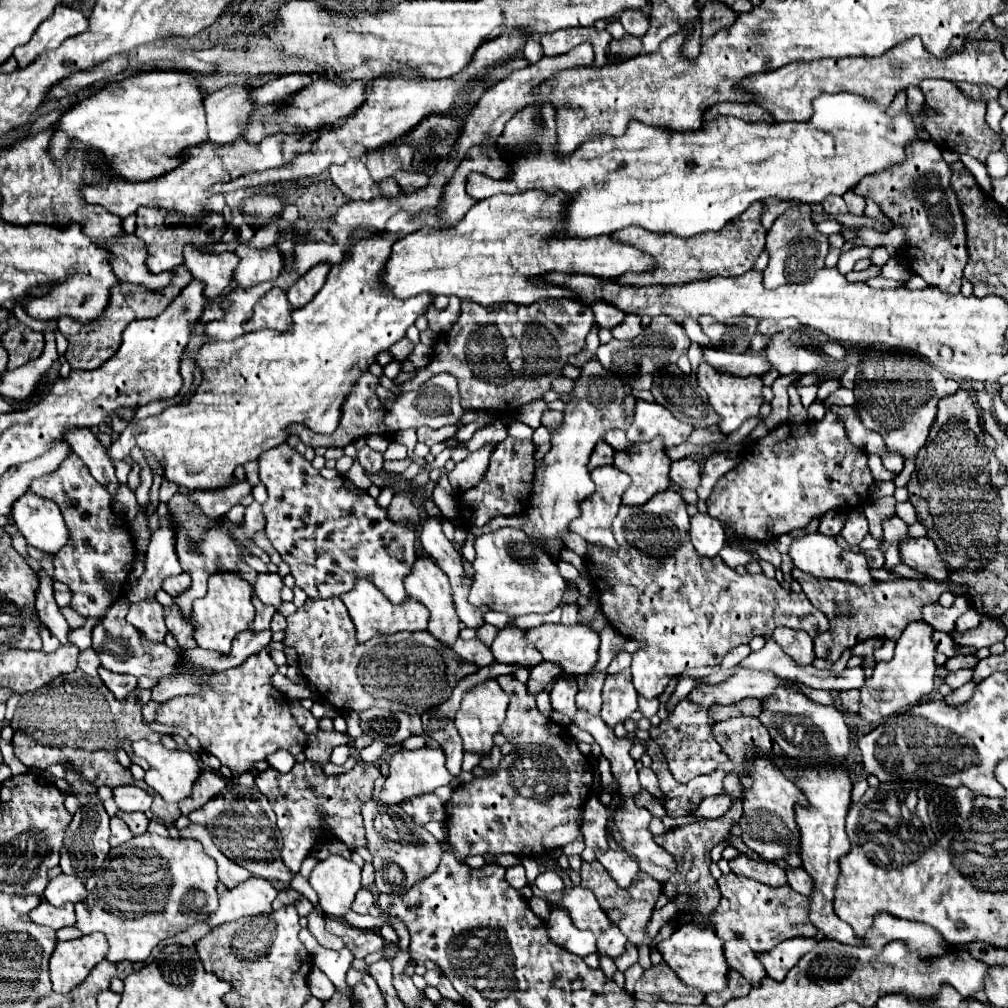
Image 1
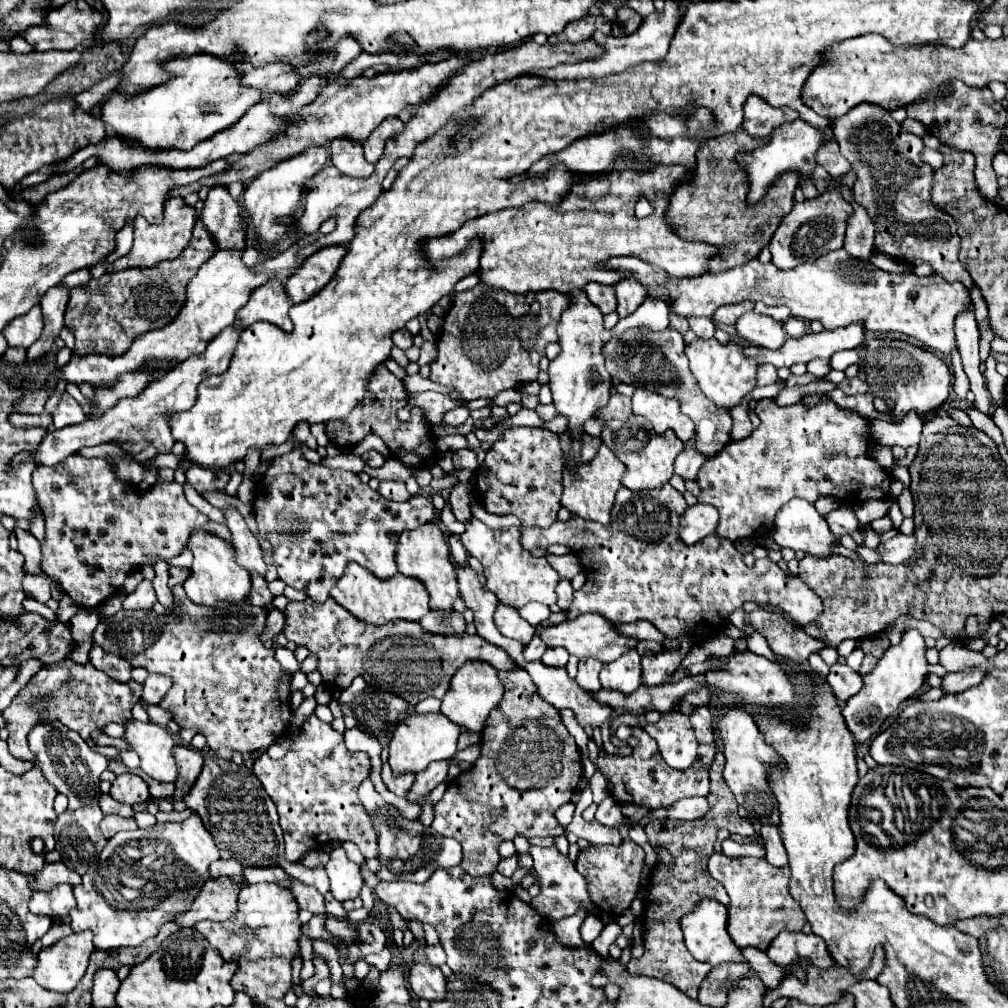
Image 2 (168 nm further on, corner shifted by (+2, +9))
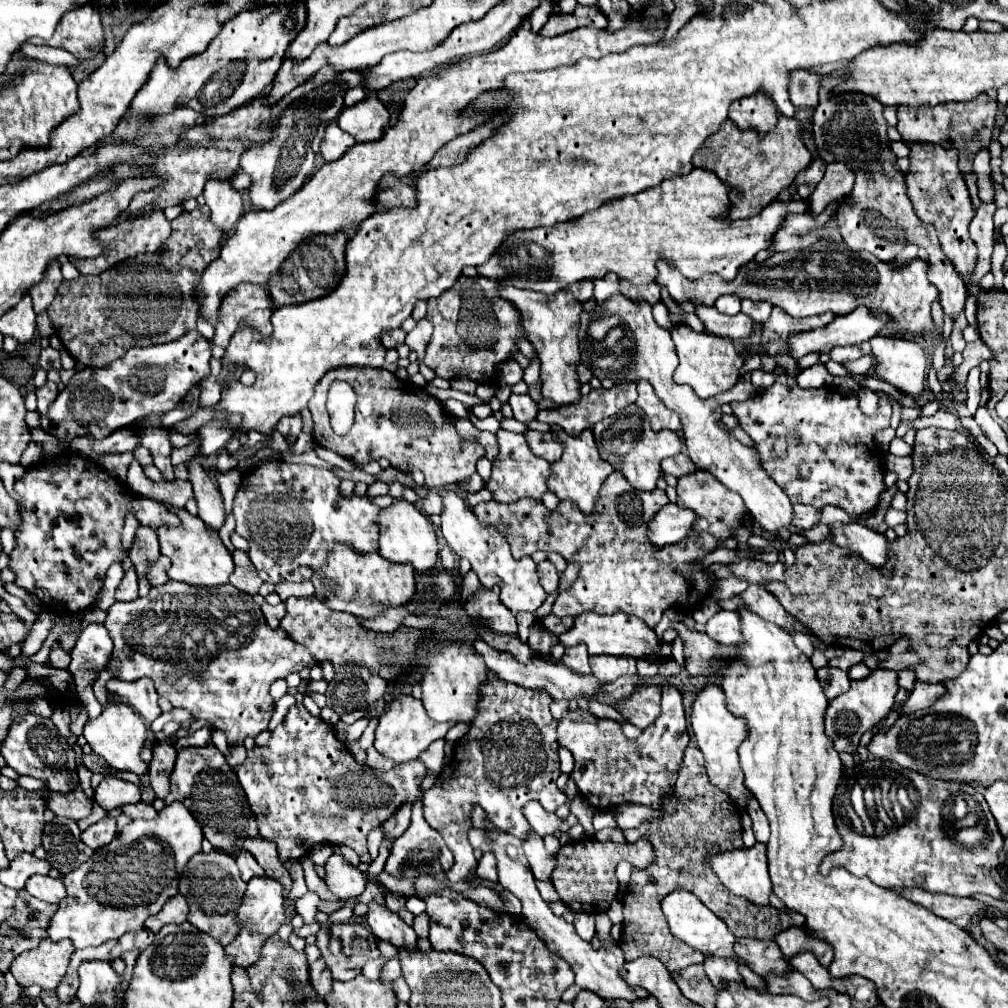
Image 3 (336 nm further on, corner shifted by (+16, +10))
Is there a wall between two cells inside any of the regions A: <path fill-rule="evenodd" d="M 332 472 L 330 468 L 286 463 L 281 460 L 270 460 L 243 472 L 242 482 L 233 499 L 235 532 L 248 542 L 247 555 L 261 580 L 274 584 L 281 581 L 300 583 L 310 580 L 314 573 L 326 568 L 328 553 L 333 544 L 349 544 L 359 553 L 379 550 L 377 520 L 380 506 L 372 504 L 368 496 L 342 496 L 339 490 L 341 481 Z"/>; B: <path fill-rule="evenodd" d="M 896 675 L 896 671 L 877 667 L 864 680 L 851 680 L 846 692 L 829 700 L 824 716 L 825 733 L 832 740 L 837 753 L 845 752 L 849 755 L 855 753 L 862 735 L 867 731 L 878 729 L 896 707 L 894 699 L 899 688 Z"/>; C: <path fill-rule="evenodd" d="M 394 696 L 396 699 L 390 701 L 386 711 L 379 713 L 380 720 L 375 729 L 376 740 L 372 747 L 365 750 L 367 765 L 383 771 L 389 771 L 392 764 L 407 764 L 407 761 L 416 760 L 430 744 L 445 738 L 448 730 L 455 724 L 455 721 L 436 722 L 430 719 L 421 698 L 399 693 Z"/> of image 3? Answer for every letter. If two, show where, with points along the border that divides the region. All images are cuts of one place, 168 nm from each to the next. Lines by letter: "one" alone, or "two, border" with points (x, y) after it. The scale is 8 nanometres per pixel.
A: one
B: one
C: two, border (372, 746), (382, 755), (392, 763)

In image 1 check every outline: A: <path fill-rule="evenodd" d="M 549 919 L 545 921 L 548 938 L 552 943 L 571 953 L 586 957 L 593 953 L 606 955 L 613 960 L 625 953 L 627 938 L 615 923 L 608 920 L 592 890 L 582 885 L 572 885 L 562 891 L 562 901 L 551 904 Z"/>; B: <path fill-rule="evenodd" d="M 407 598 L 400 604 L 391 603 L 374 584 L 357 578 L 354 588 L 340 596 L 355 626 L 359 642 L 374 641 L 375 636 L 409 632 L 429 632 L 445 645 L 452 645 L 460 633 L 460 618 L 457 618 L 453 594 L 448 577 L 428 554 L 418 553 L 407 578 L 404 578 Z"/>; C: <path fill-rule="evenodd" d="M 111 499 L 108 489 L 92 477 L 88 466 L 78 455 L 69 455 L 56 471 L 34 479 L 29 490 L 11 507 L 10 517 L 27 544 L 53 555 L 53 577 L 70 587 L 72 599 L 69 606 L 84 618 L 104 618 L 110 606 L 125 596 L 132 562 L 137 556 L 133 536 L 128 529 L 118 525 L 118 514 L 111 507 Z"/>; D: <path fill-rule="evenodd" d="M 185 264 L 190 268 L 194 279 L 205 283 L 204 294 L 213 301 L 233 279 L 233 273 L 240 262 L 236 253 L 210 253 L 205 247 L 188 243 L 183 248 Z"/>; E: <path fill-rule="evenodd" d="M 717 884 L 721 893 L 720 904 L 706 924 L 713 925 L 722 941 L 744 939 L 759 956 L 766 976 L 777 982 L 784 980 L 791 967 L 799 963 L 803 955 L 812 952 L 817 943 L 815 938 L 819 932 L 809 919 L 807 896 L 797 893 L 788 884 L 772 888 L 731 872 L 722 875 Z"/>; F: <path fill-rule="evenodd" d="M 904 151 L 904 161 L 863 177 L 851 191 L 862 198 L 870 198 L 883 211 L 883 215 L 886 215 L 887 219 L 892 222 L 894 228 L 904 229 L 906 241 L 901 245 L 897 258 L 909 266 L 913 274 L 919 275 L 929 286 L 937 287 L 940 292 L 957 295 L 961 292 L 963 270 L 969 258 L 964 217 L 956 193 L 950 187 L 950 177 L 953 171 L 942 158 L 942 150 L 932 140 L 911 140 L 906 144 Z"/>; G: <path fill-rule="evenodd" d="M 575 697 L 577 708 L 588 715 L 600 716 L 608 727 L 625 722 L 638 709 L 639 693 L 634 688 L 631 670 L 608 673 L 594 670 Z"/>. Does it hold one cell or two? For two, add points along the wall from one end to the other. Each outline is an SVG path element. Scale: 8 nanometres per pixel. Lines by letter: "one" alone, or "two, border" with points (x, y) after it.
A: two, border (551, 908), (559, 907), (565, 910), (578, 928), (588, 929), (595, 937), (597, 952)
B: two, border (407, 596), (413, 596), (429, 613), (426, 626), (427, 631)
C: two, border (29, 490), (49, 498), (56, 505), (67, 529), (67, 541), (54, 555)
D: one
E: two, border (814, 938), (799, 936), (787, 938), (758, 955)
F: one
G: two, border (607, 672), (604, 675), (604, 682), (600, 693), (601, 707), (599, 715)

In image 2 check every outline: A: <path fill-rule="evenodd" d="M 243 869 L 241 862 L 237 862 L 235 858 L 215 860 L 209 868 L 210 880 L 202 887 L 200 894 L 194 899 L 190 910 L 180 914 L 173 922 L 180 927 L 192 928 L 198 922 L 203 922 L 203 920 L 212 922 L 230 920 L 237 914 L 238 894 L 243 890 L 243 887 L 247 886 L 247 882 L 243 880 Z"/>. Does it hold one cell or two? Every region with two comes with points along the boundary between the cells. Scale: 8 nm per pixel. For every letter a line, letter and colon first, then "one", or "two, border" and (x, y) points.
A: two, border (210, 879), (220, 875), (229, 875), (236, 880), (242, 880)

